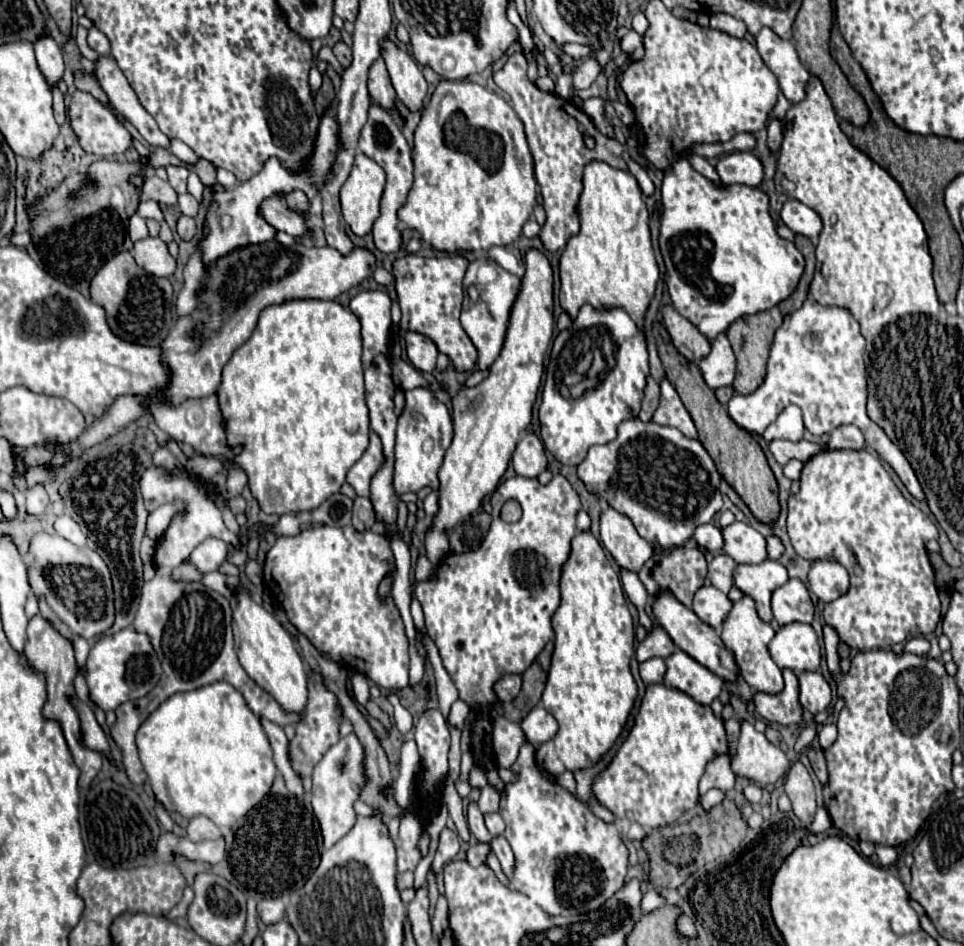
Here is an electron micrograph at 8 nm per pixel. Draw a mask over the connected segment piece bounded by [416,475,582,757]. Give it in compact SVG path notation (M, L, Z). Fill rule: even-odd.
M554 475L548 485L540 485L538 479L504 479L492 493L490 503L494 509L494 521L482 545L468 553L448 553L440 561L436 573L428 581L418 581L416 585L416 595L424 611L426 633L438 647L444 669L460 691L460 699L464 699L478 713L478 721L472 729L472 749L482 751L488 757L492 757L492 723L490 717L484 715L482 707L494 701L492 685L502 675L524 673L542 647L554 639L552 615L560 605L560 573L570 557L570 541L576 535L576 513L582 509L578 493L562 475ZM510 499L516 499L522 507L522 517L518 523L504 523L498 517L502 505Z

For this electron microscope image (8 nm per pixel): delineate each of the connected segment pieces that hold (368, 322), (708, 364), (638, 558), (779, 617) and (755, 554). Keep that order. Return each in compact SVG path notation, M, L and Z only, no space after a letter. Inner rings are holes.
M360 291L350 301L350 311L362 327L364 367L370 367L374 355L388 353L388 335L392 327L390 305L392 301L384 291Z
M724 333L712 341L710 353L698 361L698 367L712 389L732 385L736 375L736 357Z
M612 507L600 513L600 537L614 561L632 571L640 571L652 557L652 545L638 535L632 521Z
M788 579L786 585L778 587L772 593L772 611L780 627L794 621L812 623L814 605L810 601L806 585L800 579Z
M734 521L726 529L724 535L724 553L728 553L736 563L762 563L766 553L766 539L754 527L742 521Z

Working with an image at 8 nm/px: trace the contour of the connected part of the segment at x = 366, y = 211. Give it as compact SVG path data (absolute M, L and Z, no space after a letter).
M358 151L352 173L340 191L342 215L356 235L364 237L372 231L372 225L380 215L384 185L384 169L362 151Z

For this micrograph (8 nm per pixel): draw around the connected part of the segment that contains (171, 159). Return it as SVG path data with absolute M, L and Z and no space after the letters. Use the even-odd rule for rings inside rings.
M156 149L150 157L150 163L154 167L166 167L166 165L174 165L174 163L180 163L178 157L174 157L170 151L162 151L162 149Z

